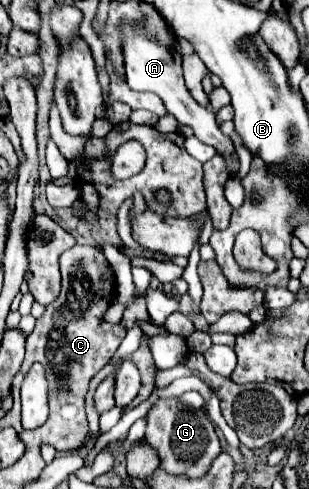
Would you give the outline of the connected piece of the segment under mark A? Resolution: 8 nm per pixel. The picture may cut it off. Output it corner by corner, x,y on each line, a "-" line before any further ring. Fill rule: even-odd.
123,26
125,32
125,42
123,42
123,54
125,54
125,70
127,70
127,84
131,90
137,92
153,92
157,94
163,102
169,114
173,114
179,124
183,126
191,126
195,136
205,142
215,146
215,150
225,156
225,158
237,158
237,150
233,140
223,134
215,122
215,114
207,108
203,108
201,104
197,104
193,100
193,96
189,94
185,82
183,82
183,72
181,72
181,56
175,56
169,48
159,46
151,40
147,40
145,36
135,36
131,26

